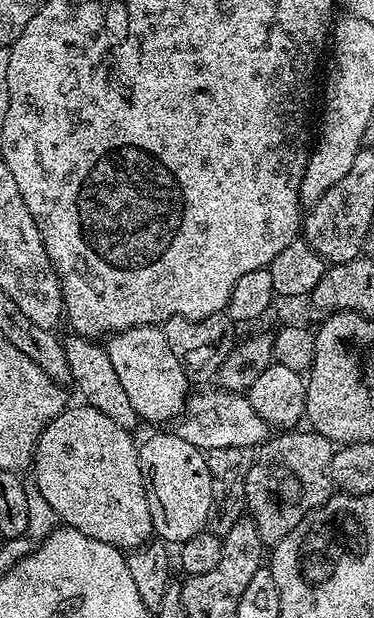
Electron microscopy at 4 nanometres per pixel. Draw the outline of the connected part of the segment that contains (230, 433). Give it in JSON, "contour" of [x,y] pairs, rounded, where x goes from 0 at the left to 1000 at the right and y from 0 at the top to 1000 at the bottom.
{"contour":[[[572,625],[564,634],[527,634],[500,646],[484,673],[471,680],[473,702],[492,709],[492,715],[513,715],[513,722],[543,728],[599,722],[679,728],[711,717],[727,694],[706,683],[706,676],[695,676],[695,670],[684,670],[684,663],[674,663],[666,639],[610,634],[591,625]]]}

